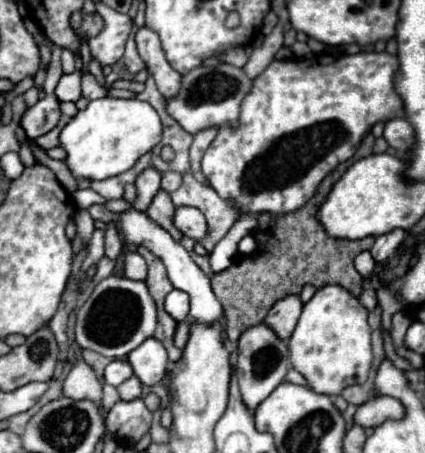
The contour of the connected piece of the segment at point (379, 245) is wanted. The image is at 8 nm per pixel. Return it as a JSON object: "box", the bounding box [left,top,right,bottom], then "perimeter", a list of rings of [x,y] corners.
{"box":[371,230,405,260],"perimeter":[[[393,230],[389,234],[383,234],[375,240],[373,248],[371,248],[371,254],[375,260],[391,260],[393,256],[397,256],[397,250],[399,246],[403,244],[405,240],[405,232],[403,230]]]}

